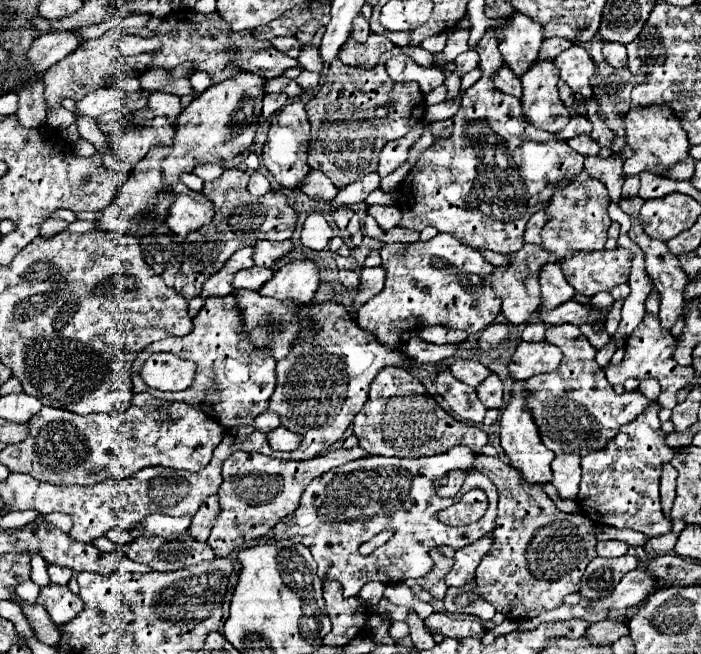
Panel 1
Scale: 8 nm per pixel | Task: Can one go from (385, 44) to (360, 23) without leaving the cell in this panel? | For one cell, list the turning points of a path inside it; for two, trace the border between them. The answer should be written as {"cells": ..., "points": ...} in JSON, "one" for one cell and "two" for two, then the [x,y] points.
{"cells":"two","points":[[350,36],[353,36],[354,40],[357,40],[358,42],[362,43],[368,39],[368,36],[371,33]]}

